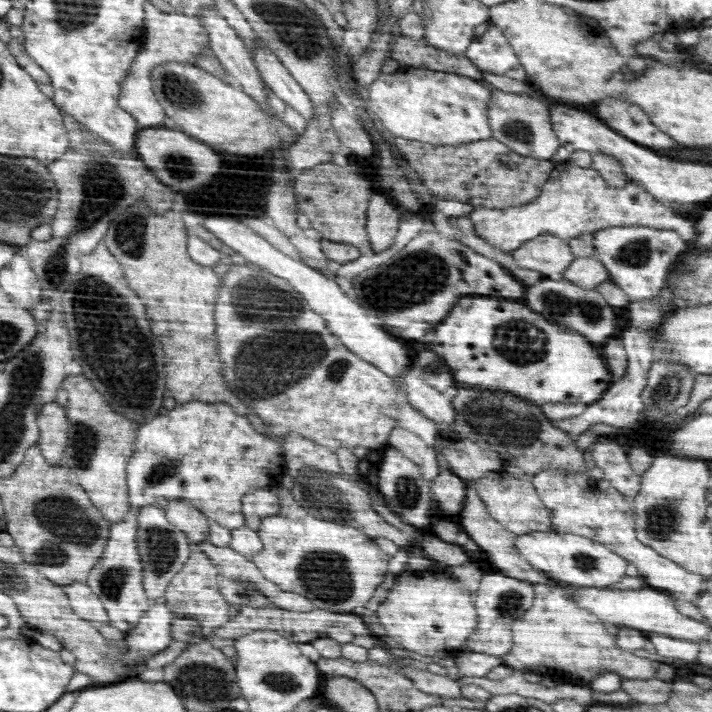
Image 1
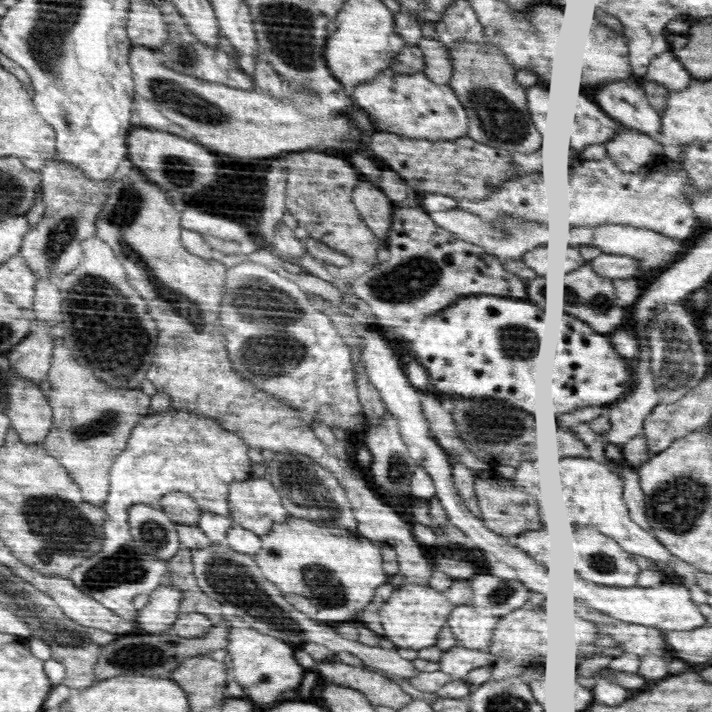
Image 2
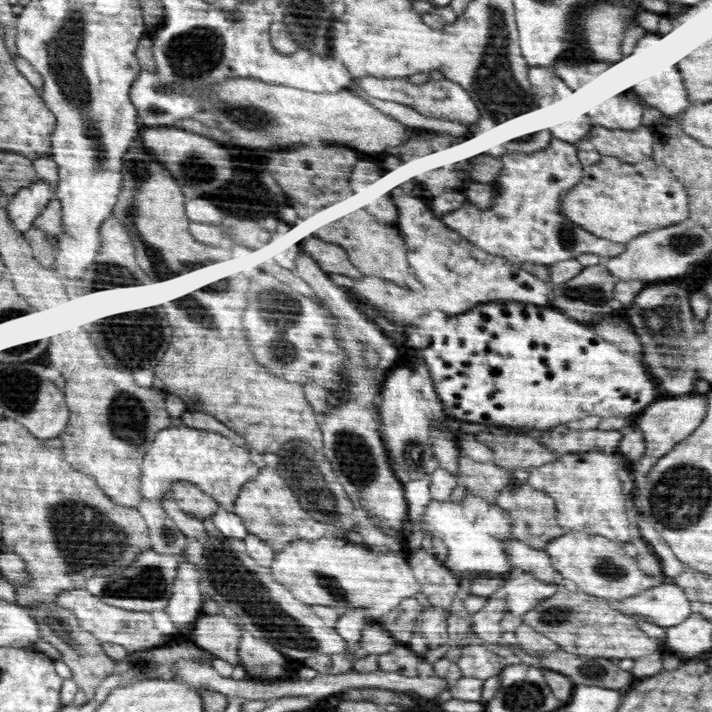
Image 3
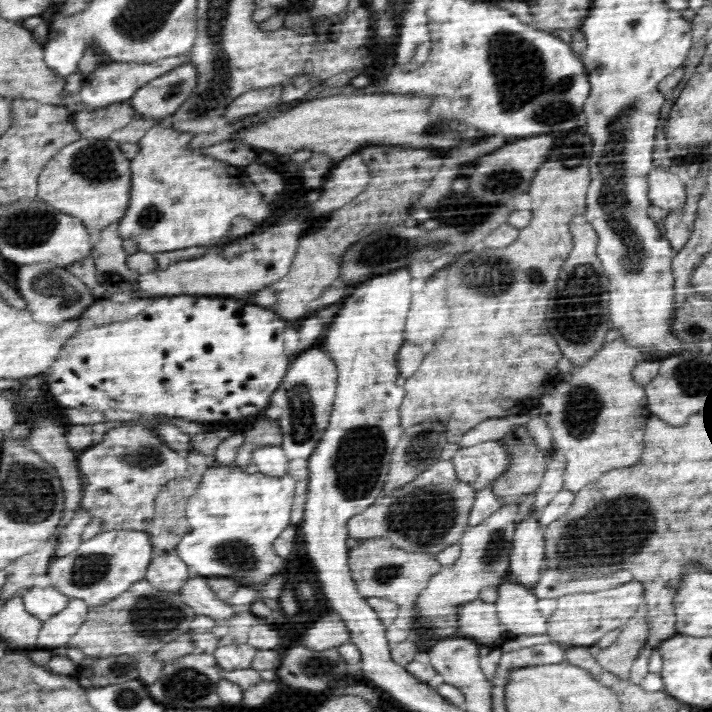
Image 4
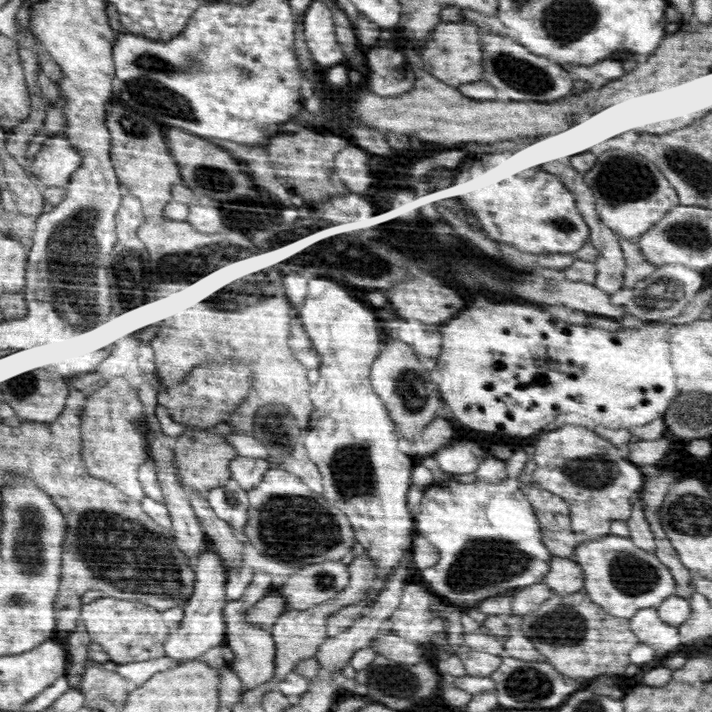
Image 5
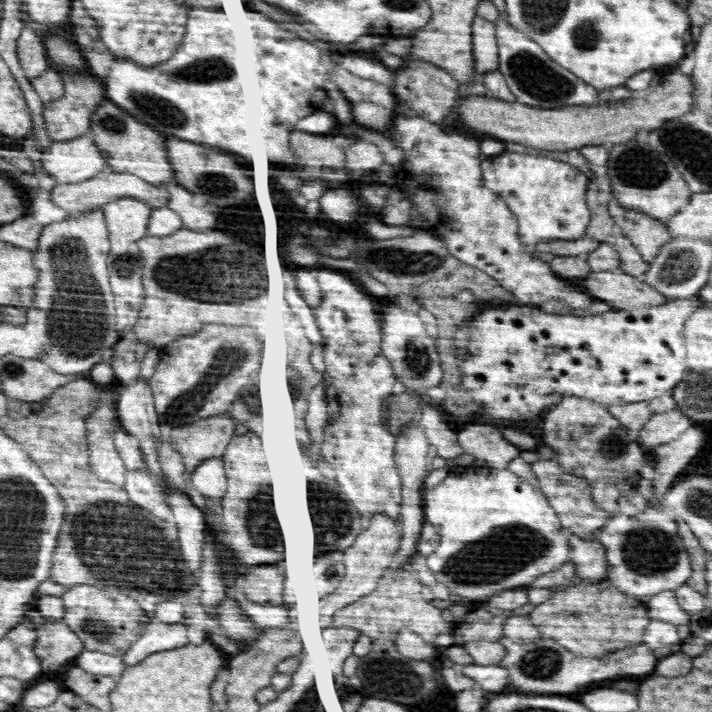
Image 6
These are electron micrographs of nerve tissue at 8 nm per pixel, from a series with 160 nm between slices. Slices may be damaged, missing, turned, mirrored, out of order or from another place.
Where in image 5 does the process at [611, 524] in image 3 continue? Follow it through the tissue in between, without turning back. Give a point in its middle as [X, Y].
[577, 464]

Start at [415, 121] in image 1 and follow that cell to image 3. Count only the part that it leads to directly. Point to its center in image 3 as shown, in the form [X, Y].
[445, 99]

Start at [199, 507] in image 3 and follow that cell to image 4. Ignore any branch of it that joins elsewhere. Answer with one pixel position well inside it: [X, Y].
[526, 466]

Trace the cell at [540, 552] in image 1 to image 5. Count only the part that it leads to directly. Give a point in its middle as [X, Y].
[622, 578]

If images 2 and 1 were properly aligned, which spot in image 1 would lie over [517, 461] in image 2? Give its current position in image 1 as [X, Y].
[528, 461]

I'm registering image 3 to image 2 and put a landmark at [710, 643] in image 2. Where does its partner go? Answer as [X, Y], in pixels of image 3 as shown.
[701, 645]

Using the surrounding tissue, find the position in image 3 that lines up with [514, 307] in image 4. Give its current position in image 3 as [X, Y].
[199, 313]

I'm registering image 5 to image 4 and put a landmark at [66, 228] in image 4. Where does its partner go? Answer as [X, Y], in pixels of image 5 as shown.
[649, 240]

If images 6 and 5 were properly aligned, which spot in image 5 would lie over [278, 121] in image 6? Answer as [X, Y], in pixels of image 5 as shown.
[269, 119]

